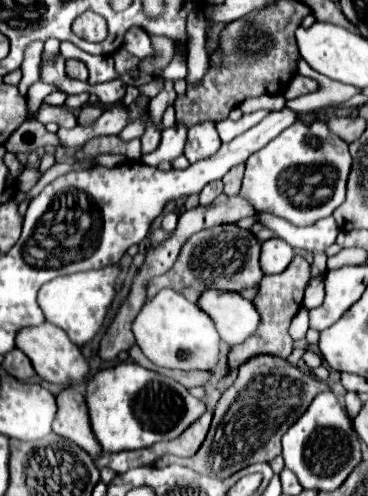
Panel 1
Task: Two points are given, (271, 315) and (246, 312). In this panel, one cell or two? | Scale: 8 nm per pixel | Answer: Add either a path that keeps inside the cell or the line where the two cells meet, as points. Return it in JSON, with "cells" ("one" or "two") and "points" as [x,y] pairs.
{"cells":"two","points":[[231,348],[240,346],[246,339],[252,338],[256,331],[259,331],[261,325],[260,312],[252,301]]}

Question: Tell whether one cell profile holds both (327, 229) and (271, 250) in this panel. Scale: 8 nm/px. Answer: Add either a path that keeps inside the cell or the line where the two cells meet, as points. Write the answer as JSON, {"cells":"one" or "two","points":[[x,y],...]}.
{"cells":"two","points":[[275,236],[279,237],[280,239],[284,239],[286,243],[289,243],[298,252]]}

